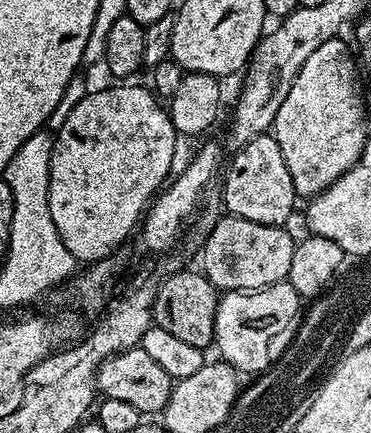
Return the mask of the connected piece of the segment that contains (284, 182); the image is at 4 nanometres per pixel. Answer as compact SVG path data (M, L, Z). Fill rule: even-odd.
M265 135L250 139L246 147L231 154L228 174L224 177L224 205L233 217L250 219L263 225L283 226L292 217L292 208L298 202L298 194L282 159L282 147L278 147L275 136Z

